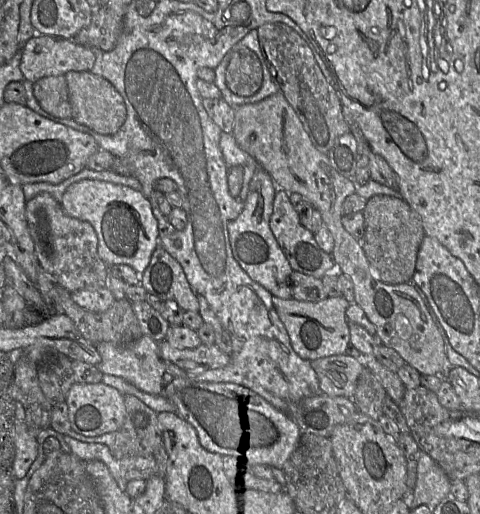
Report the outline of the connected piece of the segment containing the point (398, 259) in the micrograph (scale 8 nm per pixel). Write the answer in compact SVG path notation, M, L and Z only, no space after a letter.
M375 195L369 198L362 212L365 234L361 244L375 275L388 284L412 281L417 254L425 236L417 213L403 198L389 195Z

